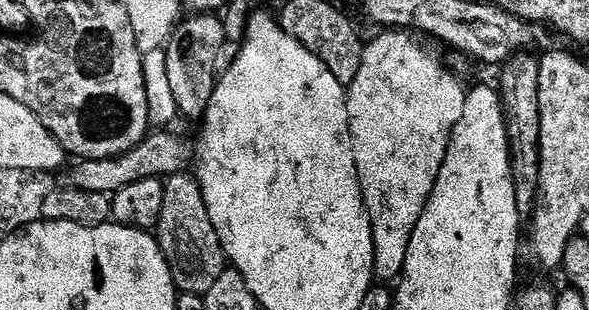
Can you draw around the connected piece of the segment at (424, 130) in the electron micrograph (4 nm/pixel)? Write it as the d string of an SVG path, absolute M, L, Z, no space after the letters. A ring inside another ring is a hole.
M384 29L379 34L377 39L369 43L367 40L360 56L360 68L351 76L346 87L348 128L352 134L362 197L372 222L376 275L395 280L404 267L414 225L424 212L436 184L454 125L458 125L458 117L462 117L466 87L419 43L421 40L415 34L404 29Z

